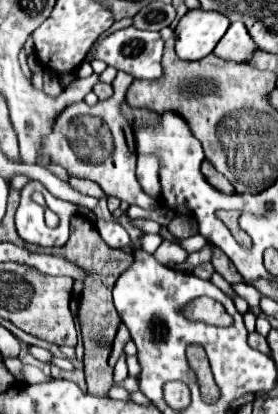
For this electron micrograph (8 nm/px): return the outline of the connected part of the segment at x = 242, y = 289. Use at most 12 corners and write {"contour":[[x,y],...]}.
{"contour":[[235,283],[233,289],[251,307],[259,305],[261,293],[253,285]]}

